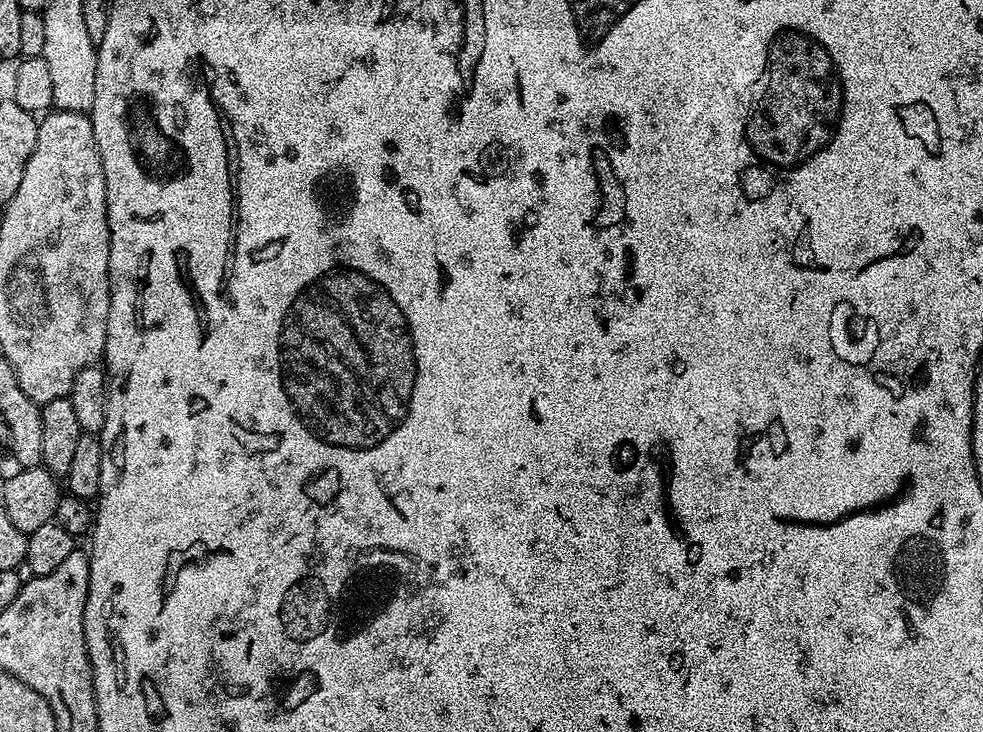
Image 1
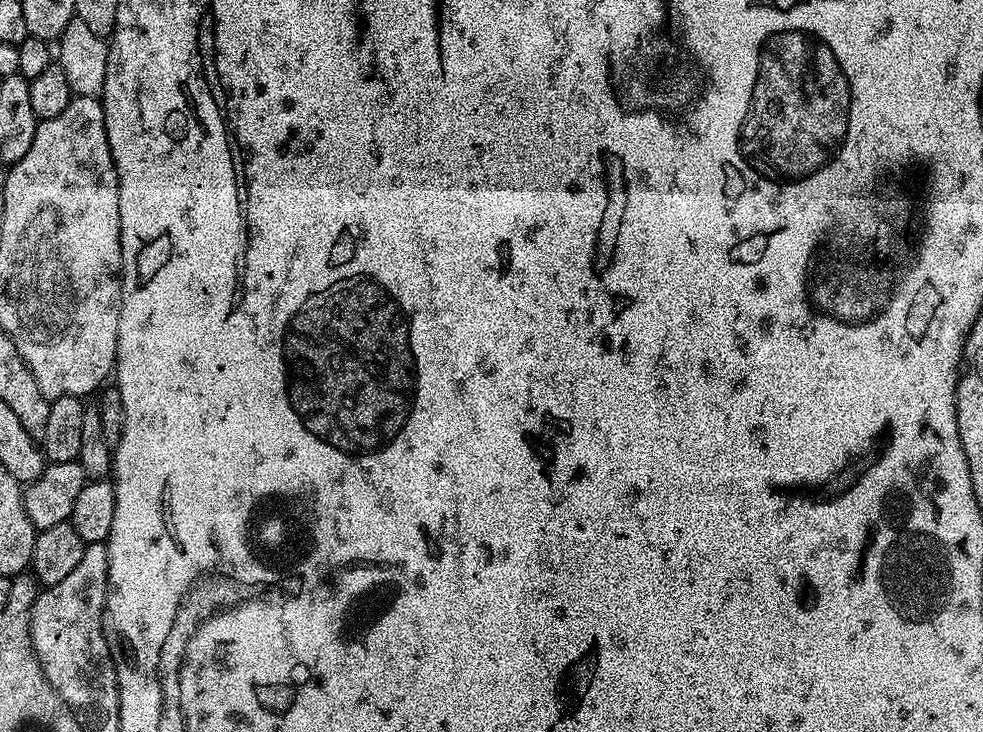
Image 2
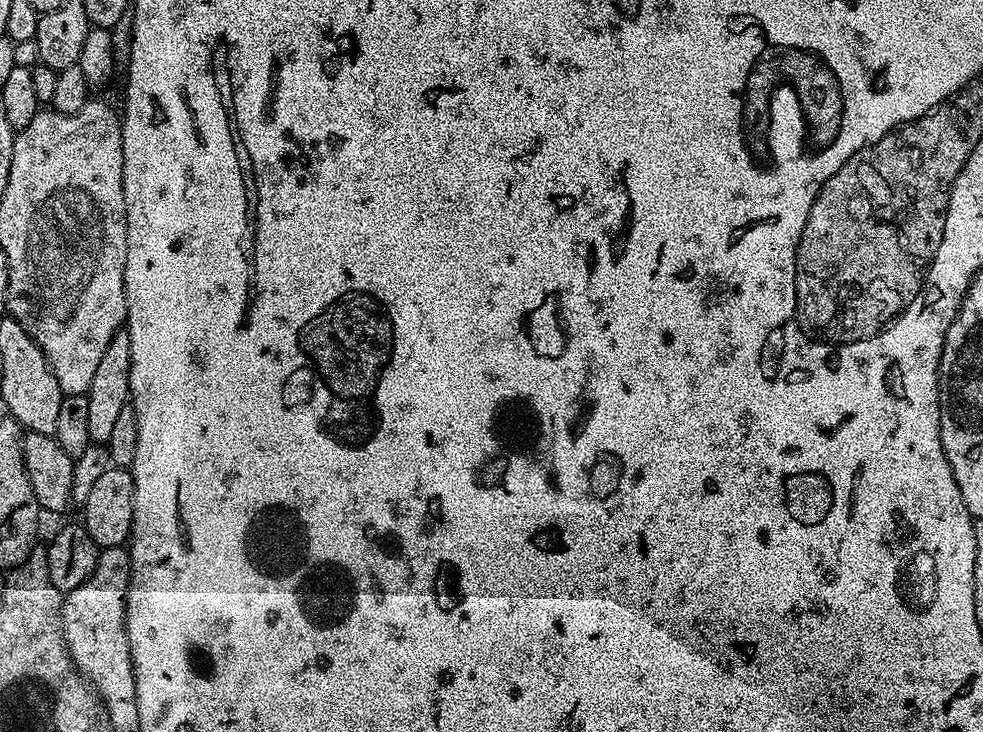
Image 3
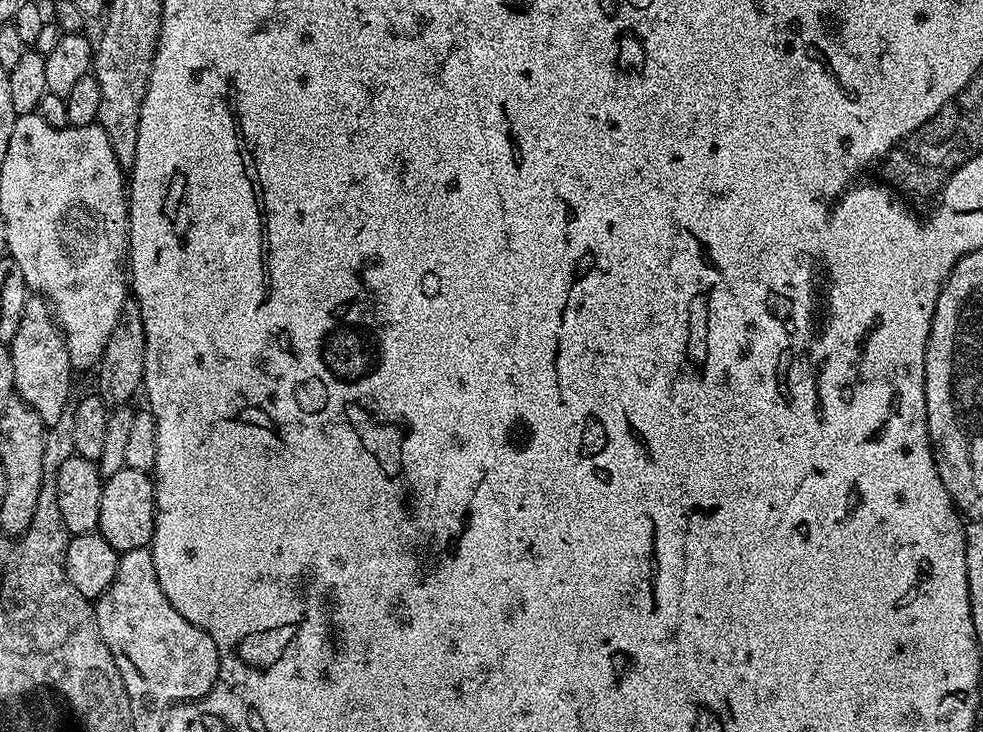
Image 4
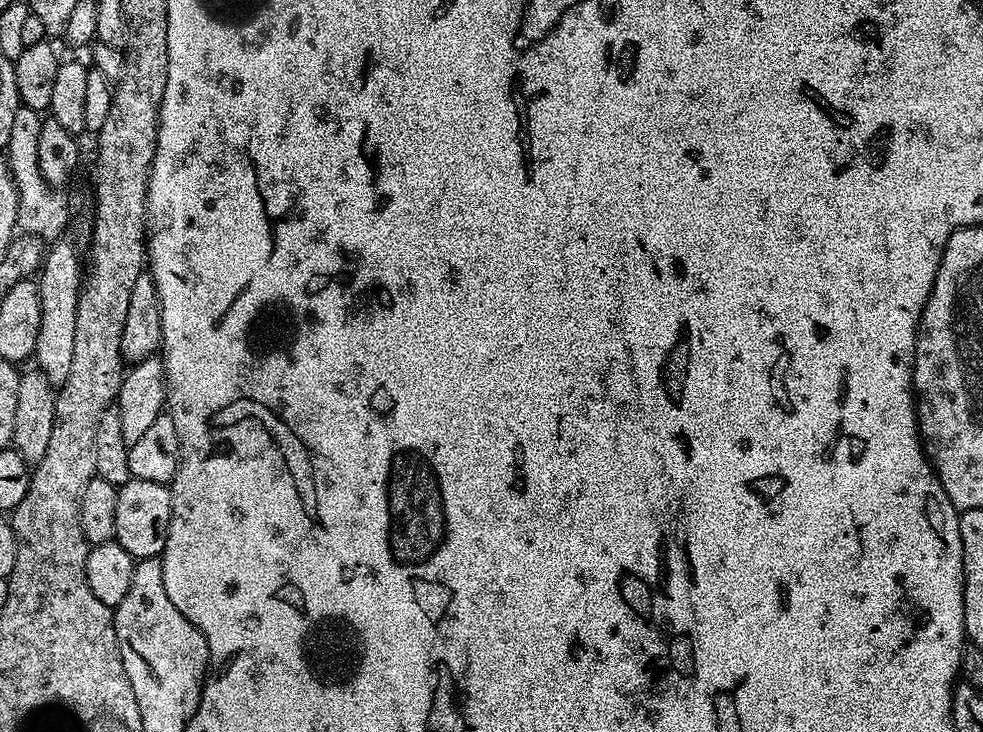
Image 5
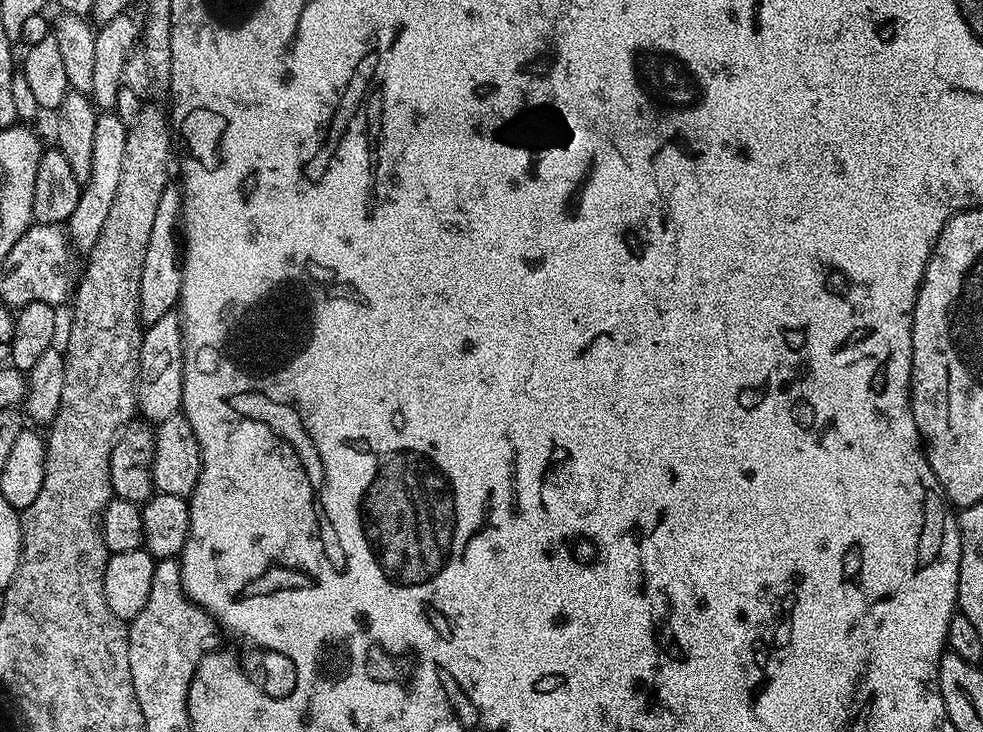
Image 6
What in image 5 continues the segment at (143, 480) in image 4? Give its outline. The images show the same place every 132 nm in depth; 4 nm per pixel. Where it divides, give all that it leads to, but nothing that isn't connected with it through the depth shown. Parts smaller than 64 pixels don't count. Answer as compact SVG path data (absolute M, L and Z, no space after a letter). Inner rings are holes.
M129 478L119 485L114 502L114 539L133 560L155 560L163 557L172 517L172 489L158 482Z

